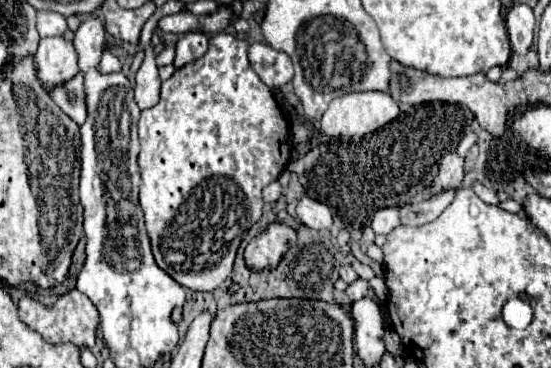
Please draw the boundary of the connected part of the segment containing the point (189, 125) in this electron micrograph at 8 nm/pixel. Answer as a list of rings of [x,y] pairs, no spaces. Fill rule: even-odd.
[[[224,31],[210,37],[210,47],[204,53],[204,57],[196,59],[194,63],[184,65],[168,81],[164,81],[158,105],[154,105],[152,109],[144,109],[142,117],[138,121],[138,135],[140,135],[138,165],[140,165],[140,177],[142,177],[142,181],[140,181],[140,207],[142,207],[142,213],[144,213],[144,223],[146,223],[146,231],[148,231],[148,237],[150,237],[152,255],[154,255],[156,265],[162,271],[166,271],[182,287],[188,287],[192,291],[214,291],[230,275],[232,263],[234,263],[234,257],[236,257],[236,249],[238,249],[244,233],[262,215],[262,205],[264,205],[262,189],[270,181],[278,179],[280,171],[284,169],[284,165],[288,163],[288,157],[290,157],[290,147],[292,145],[290,145],[290,139],[288,139],[288,121],[284,119],[278,103],[274,101],[272,91],[260,81],[260,77],[250,67],[248,47],[250,47],[250,41],[246,41],[242,37],[234,37],[234,35],[224,33]],[[280,141],[286,141],[286,159],[280,151]]]

